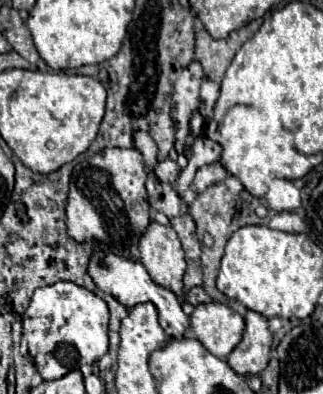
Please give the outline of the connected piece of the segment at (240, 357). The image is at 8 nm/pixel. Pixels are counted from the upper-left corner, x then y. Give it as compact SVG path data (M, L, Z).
M252 310L244 316L246 328L244 338L240 344L230 352L226 362L238 376L258 376L270 360L270 348L272 348L272 334L268 330L268 320Z

